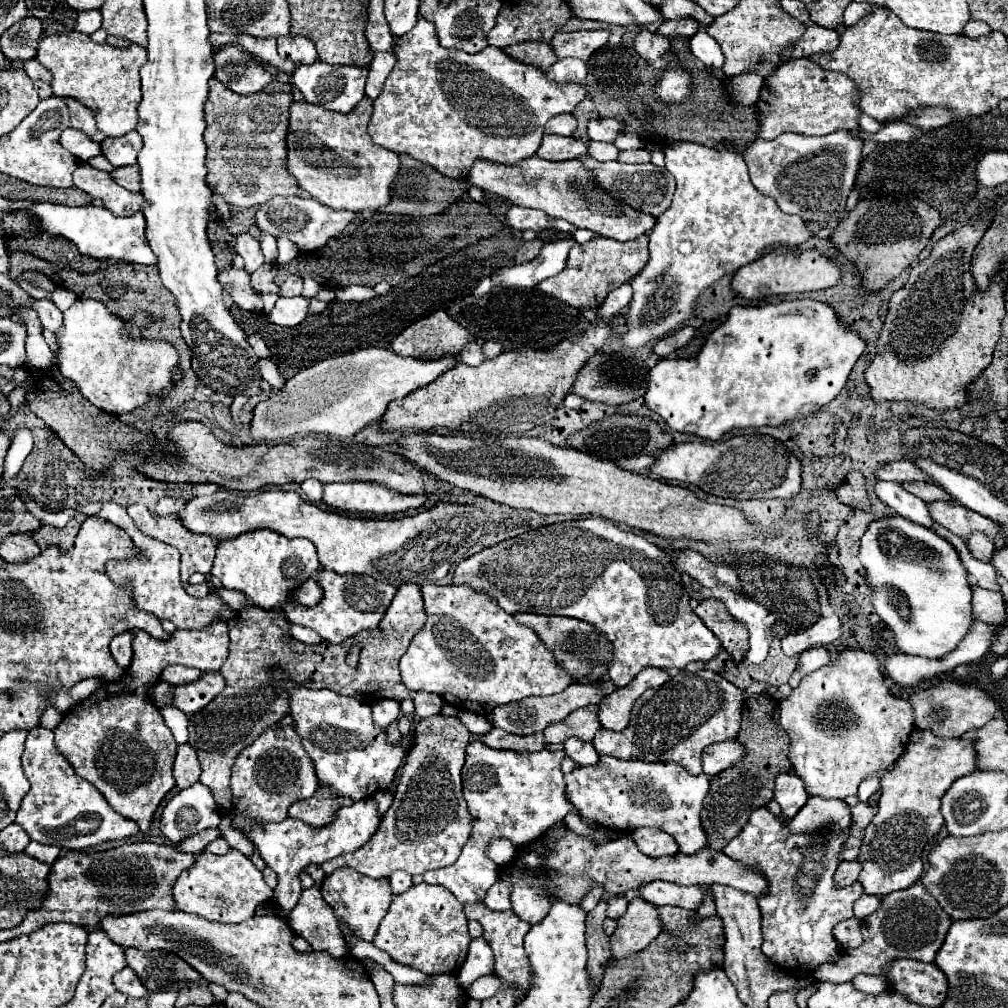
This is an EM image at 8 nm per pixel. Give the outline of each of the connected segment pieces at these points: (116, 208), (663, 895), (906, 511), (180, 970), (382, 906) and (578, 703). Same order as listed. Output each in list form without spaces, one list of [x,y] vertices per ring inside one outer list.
[[[80,162],[74,172],[74,186],[88,192],[92,198],[102,200],[104,208],[116,216],[132,216],[142,210],[142,192],[130,192],[118,186],[108,172],[98,172],[88,162]]]
[[[654,880],[650,884],[644,884],[644,888],[636,890],[636,896],[644,898],[646,902],[654,906],[682,906],[688,910],[696,910],[704,898],[704,892],[710,892],[710,888],[700,888],[700,886],[678,886],[672,882],[662,882]]]
[[[876,482],[876,494],[884,504],[894,508],[896,514],[900,514],[902,518],[908,518],[916,524],[924,524],[926,528],[934,528],[936,522],[932,520],[926,502],[920,500],[918,496],[906,492],[906,488],[902,488],[900,484]]]
[[[126,948],[126,962],[142,980],[148,992],[158,992],[168,984],[176,982],[200,982],[202,976],[190,968],[178,954],[166,950],[140,952],[136,948]]]
[[[340,868],[334,874],[326,876],[322,882],[322,896],[324,900],[332,906],[334,914],[342,920],[348,922],[348,926],[362,938],[362,940],[372,940],[376,936],[376,928],[380,920],[386,916],[388,906],[392,902],[392,892],[390,884],[384,878],[368,878],[352,868]]]
[[[604,680],[600,686],[590,686],[590,684],[570,684],[570,688],[562,690],[560,694],[554,696],[542,696],[542,698],[526,698],[520,702],[510,702],[510,704],[502,704],[498,708],[494,708],[494,712],[490,714],[490,722],[496,728],[502,728],[510,734],[516,736],[530,736],[536,732],[542,732],[548,724],[564,720],[570,712],[588,706],[588,704],[598,704],[606,694],[614,692],[616,686],[610,680]]]

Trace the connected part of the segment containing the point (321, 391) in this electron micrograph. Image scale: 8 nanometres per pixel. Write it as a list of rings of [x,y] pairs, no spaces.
[[[362,348],[332,356],[290,378],[282,390],[260,402],[252,416],[252,438],[258,442],[284,442],[294,434],[324,434],[348,438],[364,426],[378,422],[392,400],[404,398],[420,386],[454,368],[452,356],[440,360],[402,358],[386,348]]]

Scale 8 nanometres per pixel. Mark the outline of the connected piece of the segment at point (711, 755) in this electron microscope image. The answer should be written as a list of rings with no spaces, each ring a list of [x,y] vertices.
[[[736,740],[718,742],[718,744],[704,748],[704,752],[702,752],[704,774],[714,776],[714,774],[722,772],[724,768],[730,768],[734,762],[738,762],[742,758],[742,754],[744,754],[744,750]]]

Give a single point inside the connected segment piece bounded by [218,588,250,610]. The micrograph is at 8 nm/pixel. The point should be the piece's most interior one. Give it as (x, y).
(235, 600)

